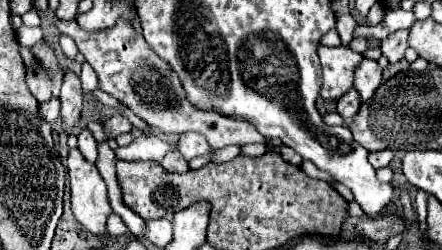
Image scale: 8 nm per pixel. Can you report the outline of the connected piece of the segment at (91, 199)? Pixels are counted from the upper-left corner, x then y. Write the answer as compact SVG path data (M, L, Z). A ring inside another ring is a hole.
M71 148L67 156L67 174L71 186L71 206L75 218L93 234L105 232L105 220L111 214L107 188L95 164L89 164L79 148Z

